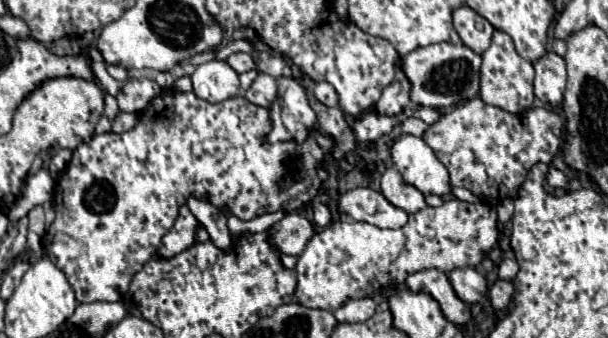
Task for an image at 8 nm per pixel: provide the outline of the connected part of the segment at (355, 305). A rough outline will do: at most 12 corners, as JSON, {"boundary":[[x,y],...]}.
{"boundary":[[373,298],[347,300],[333,316],[337,322],[365,322],[375,314]]}

